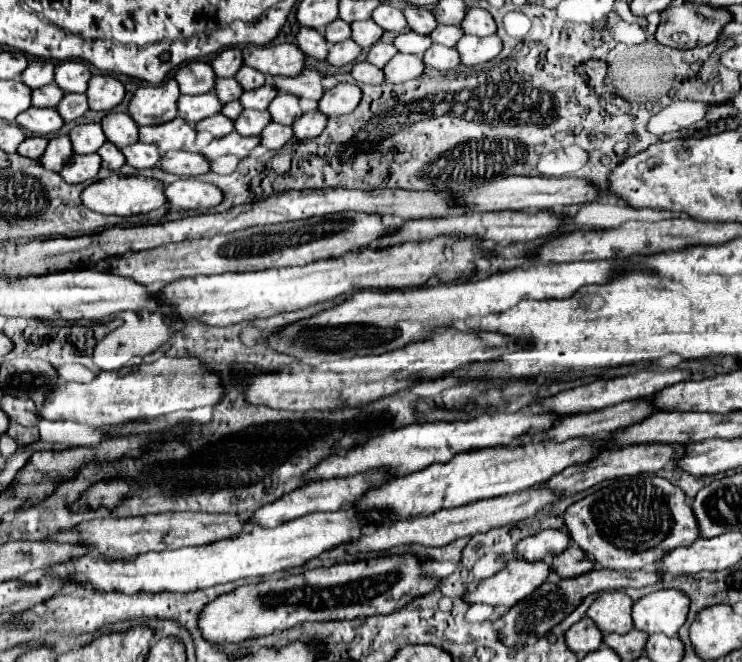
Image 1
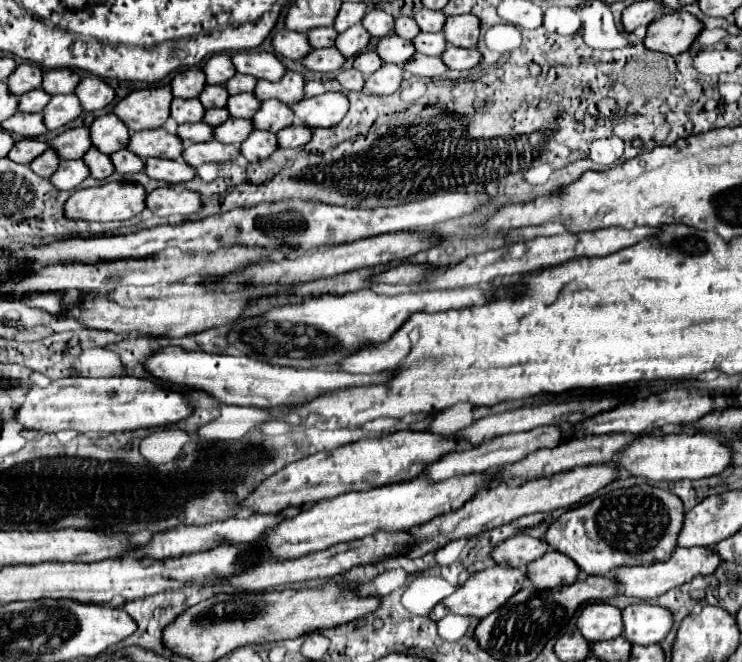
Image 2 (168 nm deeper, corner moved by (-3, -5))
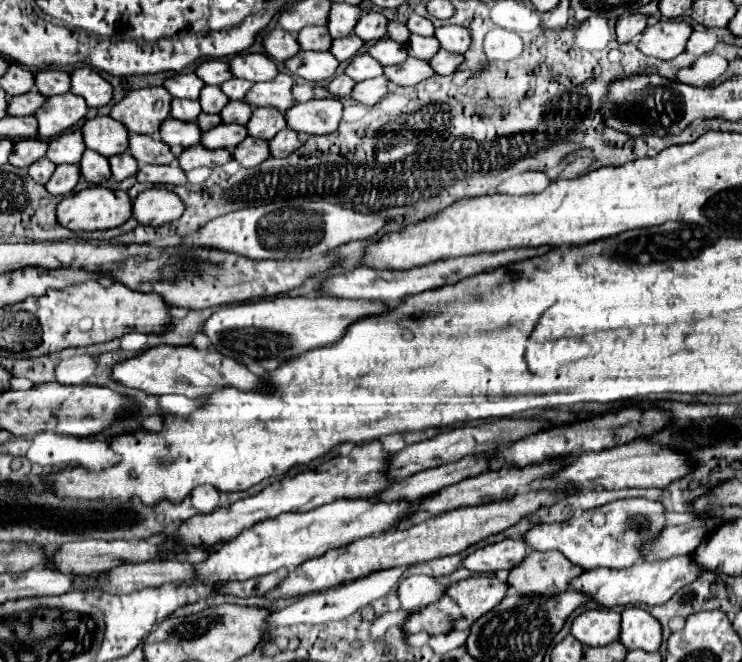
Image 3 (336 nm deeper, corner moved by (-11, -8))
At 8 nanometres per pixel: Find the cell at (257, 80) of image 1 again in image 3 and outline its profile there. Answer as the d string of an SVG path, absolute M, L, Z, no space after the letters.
M232 78L232 80L224 82L220 88L222 88L222 92L224 92L230 100L244 100L246 92L252 88L252 82L240 80L240 78Z

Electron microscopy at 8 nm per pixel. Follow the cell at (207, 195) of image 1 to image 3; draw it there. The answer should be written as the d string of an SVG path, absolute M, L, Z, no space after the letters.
M150 188L138 194L132 202L132 212L140 224L162 226L184 214L184 202L166 188Z

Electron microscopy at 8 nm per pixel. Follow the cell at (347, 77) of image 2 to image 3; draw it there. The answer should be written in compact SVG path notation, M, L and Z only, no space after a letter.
M338 74L338 76L328 84L328 90L330 90L334 96L350 96L354 86L356 86L356 82L354 82L350 76Z

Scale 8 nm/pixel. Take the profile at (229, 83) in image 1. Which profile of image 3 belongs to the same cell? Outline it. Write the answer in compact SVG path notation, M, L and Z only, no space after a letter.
M204 86L200 94L202 110L208 114L220 114L220 110L228 104L228 96L218 86Z

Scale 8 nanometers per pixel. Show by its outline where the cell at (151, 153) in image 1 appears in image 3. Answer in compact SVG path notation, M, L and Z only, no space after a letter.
M124 152L124 154L116 154L110 158L110 170L112 170L114 180L124 180L128 176L136 176L138 164L136 160L132 160L132 154Z

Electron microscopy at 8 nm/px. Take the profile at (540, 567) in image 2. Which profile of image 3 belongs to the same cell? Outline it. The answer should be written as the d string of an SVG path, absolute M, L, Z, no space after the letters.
M530 550L524 562L510 570L508 584L520 594L556 596L568 590L568 580L580 576L582 568L572 564L560 552Z

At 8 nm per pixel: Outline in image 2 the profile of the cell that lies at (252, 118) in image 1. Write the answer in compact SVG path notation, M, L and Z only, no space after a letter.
M228 119L222 125L214 127L214 139L220 143L240 145L248 137L248 133L252 133L250 119Z

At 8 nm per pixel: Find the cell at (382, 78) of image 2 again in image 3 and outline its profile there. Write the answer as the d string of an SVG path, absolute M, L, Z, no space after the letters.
M386 76L364 80L364 82L356 84L352 98L356 98L358 102L362 102L366 106L374 106L382 96L388 94L388 86L390 86L390 80Z

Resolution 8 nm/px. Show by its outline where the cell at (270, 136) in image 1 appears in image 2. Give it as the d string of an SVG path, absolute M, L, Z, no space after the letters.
M252 131L248 139L240 145L240 153L246 157L246 161L254 163L264 157L270 157L276 151L276 135L274 133L260 133Z

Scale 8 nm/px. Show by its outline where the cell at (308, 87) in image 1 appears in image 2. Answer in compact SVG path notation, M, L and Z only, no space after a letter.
M288 71L280 81L264 81L260 79L254 89L254 97L258 101L264 99L278 99L286 105L294 105L296 101L304 99L304 79L300 73Z

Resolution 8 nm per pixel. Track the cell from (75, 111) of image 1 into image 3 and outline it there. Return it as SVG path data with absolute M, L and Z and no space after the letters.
M72 92L46 98L46 104L36 112L38 136L54 138L86 116L86 100Z

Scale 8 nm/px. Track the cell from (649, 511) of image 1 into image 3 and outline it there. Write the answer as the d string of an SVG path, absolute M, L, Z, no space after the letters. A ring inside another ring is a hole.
M626 498L604 504L596 510L586 510L580 516L572 516L566 522L556 524L538 524L524 534L524 542L532 550L558 550L572 564L588 568L630 568L636 562L644 560L644 544L652 542L666 528L666 508L658 500L648 498ZM592 512L602 512L606 524L596 528L592 526Z

